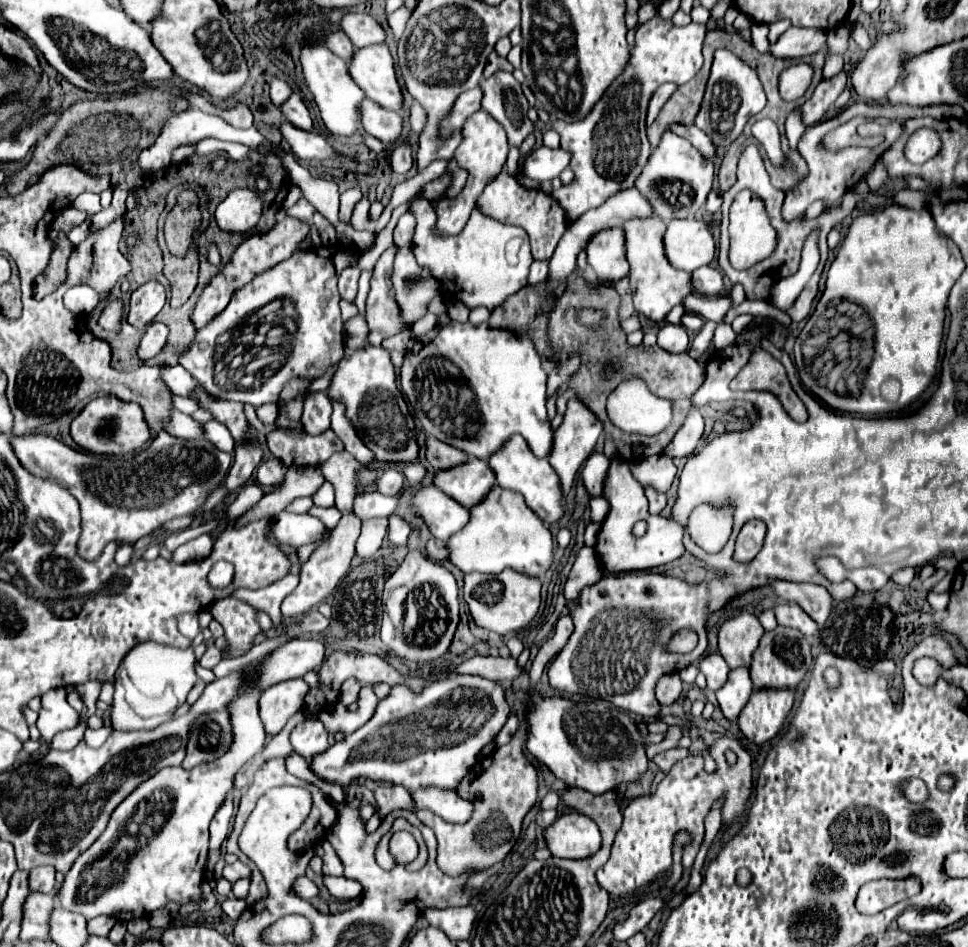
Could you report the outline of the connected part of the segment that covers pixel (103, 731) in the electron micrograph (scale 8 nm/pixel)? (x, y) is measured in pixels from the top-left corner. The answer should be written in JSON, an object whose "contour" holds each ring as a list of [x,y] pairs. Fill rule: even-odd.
{"contour":[[[102,726],[102,728],[98,728],[98,730],[88,728],[86,734],[84,734],[84,740],[86,740],[86,744],[88,744],[90,748],[98,748],[98,746],[104,744],[104,740],[106,740],[110,734],[112,734],[112,728],[110,728],[110,726]]]}

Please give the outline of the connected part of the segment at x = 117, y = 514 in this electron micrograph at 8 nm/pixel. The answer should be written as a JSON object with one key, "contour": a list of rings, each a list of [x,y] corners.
{"contour":[[[158,432],[136,456],[128,460],[100,458],[78,452],[46,434],[12,436],[12,450],[30,474],[64,486],[82,508],[82,536],[78,552],[92,560],[104,544],[114,540],[136,542],[172,518],[194,514],[224,480],[232,454],[216,450],[208,440],[182,440]]]}

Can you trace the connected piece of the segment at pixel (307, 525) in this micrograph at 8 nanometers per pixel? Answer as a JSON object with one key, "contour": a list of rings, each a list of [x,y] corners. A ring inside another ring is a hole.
{"contour":[[[280,512],[272,524],[274,538],[280,544],[288,544],[294,548],[320,542],[324,538],[324,532],[326,532],[326,526],[310,514]]]}

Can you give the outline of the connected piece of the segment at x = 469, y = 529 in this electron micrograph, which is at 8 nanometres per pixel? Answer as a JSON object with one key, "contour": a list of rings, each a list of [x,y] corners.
{"contour":[[[494,486],[478,506],[470,508],[470,522],[458,534],[450,536],[450,542],[446,542],[450,552],[448,562],[464,574],[498,574],[504,568],[512,568],[528,576],[542,576],[552,564],[554,540],[550,530],[538,520],[540,518],[524,504],[520,494]]]}

